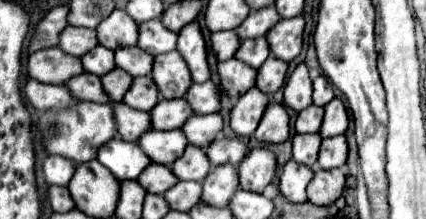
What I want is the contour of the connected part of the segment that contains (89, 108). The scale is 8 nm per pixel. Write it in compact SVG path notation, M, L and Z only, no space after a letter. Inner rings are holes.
M77 102L73 108L67 108L63 112L41 112L35 130L43 138L43 144L49 154L59 154L77 164L95 160L97 150L117 134L113 106L97 106L95 102Z

